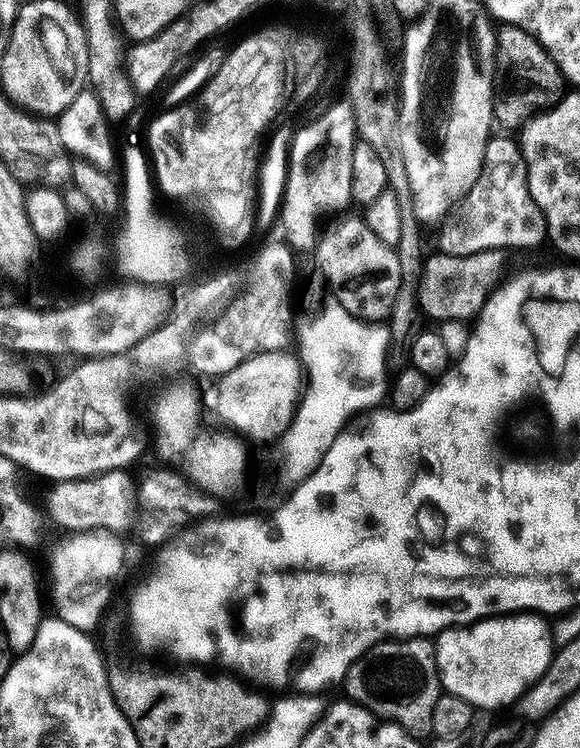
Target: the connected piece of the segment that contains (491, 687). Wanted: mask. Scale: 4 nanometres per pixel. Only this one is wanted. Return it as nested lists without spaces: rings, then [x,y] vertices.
[[[509,614],[507,616],[489,616],[483,622],[475,624],[465,624],[459,628],[445,630],[435,637],[436,645],[436,668],[440,672],[442,688],[449,696],[461,696],[467,704],[472,705],[473,709],[480,709],[481,704],[499,704],[504,708],[507,704],[517,703],[518,698],[523,697],[525,691],[532,687],[532,682],[538,678],[542,678],[543,672],[546,670],[550,659],[550,650],[548,652],[548,644],[550,645],[550,628],[546,623],[540,624],[541,617],[536,614]]]

